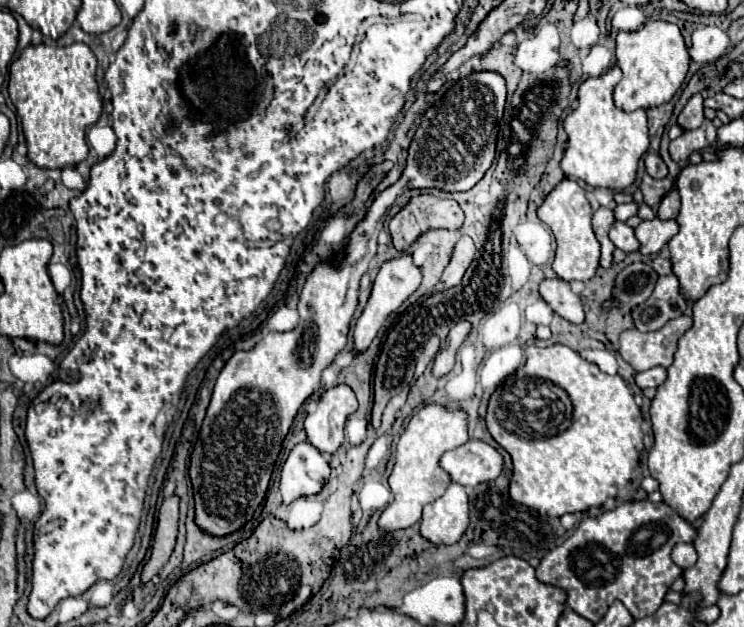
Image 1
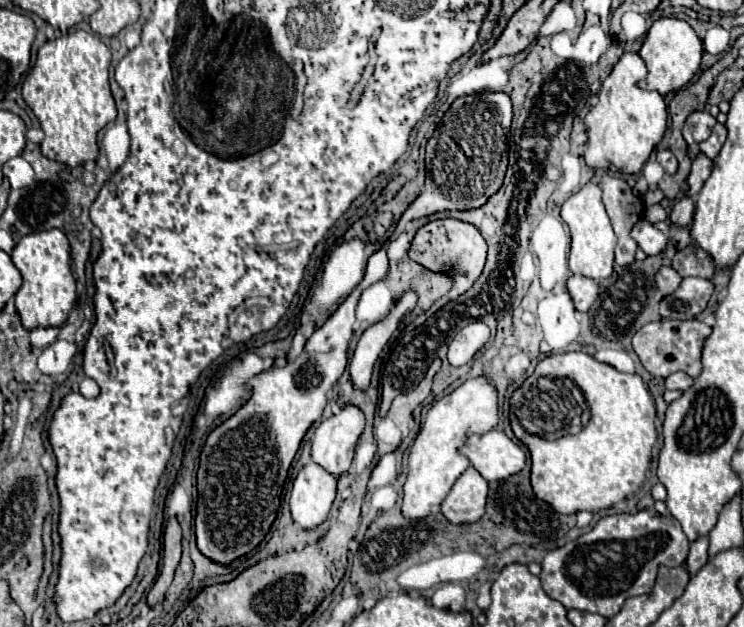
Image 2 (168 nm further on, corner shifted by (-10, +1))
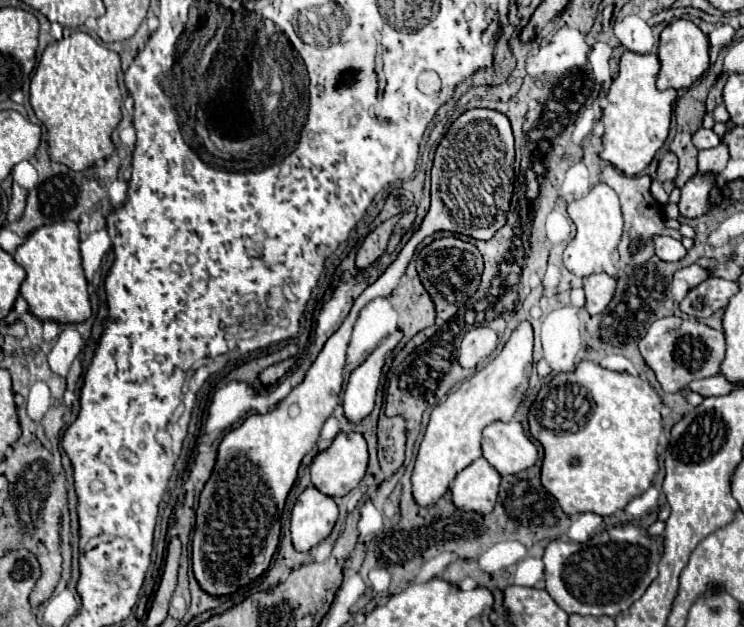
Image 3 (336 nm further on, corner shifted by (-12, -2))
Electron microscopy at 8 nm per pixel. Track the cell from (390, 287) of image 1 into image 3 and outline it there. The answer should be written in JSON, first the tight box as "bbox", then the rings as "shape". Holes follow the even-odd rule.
{"bbox":[344,331,402,421],"shape":[[[394,331],[388,335],[368,357],[366,361],[356,367],[348,379],[346,391],[344,391],[344,415],[350,421],[362,421],[366,415],[370,415],[380,383],[380,373],[386,357],[394,351],[398,341],[402,339],[402,331]]]}

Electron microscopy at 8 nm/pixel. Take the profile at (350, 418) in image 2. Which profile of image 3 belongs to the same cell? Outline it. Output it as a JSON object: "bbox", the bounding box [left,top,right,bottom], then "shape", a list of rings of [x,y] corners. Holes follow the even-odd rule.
{"bbox":[310,431,368,497],"shape":[[[340,431],[332,439],[332,443],[316,455],[316,459],[310,467],[312,485],[316,485],[322,493],[328,493],[330,497],[346,495],[348,491],[352,491],[360,483],[360,479],[366,473],[366,465],[368,465],[368,451],[366,451],[366,439],[362,437],[362,433]]]}

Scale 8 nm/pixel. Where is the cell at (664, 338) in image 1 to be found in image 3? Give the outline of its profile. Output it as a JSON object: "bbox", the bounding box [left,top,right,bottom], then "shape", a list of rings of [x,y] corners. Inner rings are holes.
{"bbox":[640,317,724,393],"shape":[[[664,317],[650,325],[646,337],[640,341],[640,353],[648,367],[656,373],[662,389],[666,393],[676,393],[694,379],[704,379],[718,373],[720,361],[724,359],[724,333],[698,321]]]}

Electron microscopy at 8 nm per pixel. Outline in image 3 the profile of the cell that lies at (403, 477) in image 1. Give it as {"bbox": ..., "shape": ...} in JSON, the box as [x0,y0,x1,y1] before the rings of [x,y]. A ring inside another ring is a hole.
{"bbox":[412,323,534,507],"shape":[[[520,323],[520,327],[506,341],[504,349],[432,411],[412,471],[412,497],[420,507],[430,507],[442,499],[448,493],[448,485],[454,481],[454,477],[482,455],[480,433],[486,425],[496,421],[508,423],[514,417],[522,395],[528,389],[532,341],[534,337],[530,323]]]}

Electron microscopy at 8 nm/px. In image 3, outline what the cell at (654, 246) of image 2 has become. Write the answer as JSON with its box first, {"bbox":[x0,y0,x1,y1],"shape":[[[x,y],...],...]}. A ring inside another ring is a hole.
{"bbox":[652,235,686,261],"shape":[[[654,235],[652,241],[654,241],[656,255],[658,255],[662,261],[680,261],[680,259],[686,255],[686,247],[684,247],[678,239],[674,239],[674,237]]]}

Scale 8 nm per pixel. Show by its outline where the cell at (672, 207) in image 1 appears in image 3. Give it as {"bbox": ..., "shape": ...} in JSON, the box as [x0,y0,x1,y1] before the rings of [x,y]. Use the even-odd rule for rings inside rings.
{"bbox":[698,143,728,175],"shape":[[[720,143],[714,149],[702,149],[698,153],[698,173],[714,173],[718,175],[728,163],[728,149],[724,149],[724,143]]]}

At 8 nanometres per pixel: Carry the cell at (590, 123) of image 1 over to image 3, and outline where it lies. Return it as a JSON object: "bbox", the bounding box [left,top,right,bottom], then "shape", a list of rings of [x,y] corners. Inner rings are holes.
{"bbox":[600,51,676,175],"shape":[[[626,51],[620,59],[620,73],[612,81],[608,89],[608,105],[602,109],[600,121],[604,123],[602,135],[602,153],[600,159],[612,163],[624,175],[640,175],[650,161],[654,159],[656,151],[664,145],[670,129],[672,117],[672,103],[676,99],[676,91],[656,91],[656,73],[660,63],[656,61],[656,53],[640,55]]]}

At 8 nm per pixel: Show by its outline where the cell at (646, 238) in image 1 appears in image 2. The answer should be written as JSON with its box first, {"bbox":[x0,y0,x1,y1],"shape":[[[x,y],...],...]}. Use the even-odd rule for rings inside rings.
{"bbox":[670,196,694,226],"shape":[[[684,196],[684,198],[680,198],[680,202],[674,204],[674,208],[670,212],[670,222],[678,224],[678,226],[686,226],[690,222],[692,214],[694,214],[694,200]]]}

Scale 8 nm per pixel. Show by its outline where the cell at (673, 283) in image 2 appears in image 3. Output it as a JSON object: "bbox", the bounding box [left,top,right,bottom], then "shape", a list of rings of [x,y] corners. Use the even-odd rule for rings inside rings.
{"bbox":[674,265,708,287],"shape":[[[690,265],[690,267],[684,267],[684,269],[680,269],[680,271],[676,271],[674,273],[674,279],[682,279],[682,281],[686,281],[690,287],[696,287],[698,283],[702,283],[704,279],[708,279],[708,273],[706,273],[706,269],[700,269],[700,265]]]}

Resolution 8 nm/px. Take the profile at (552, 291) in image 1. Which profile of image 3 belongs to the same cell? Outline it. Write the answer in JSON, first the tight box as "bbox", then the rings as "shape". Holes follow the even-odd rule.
{"bbox":[584,273,616,315],"shape":[[[606,273],[590,275],[584,279],[584,293],[586,293],[586,311],[590,315],[598,315],[604,311],[612,293],[616,289],[616,279],[608,277]]]}

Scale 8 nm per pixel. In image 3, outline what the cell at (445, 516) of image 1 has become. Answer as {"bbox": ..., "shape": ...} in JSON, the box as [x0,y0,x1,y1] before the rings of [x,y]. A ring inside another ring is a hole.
{"bbox":[450,459,500,515],"shape":[[[476,459],[464,471],[456,475],[450,485],[452,503],[460,511],[474,511],[478,515],[488,515],[494,509],[500,487],[500,475],[484,461]]]}

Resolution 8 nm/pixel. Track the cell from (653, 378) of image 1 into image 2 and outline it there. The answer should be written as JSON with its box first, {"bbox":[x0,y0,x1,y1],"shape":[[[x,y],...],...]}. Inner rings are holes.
{"bbox":[664,372,694,390],"shape":[[[674,372],[664,382],[666,382],[668,390],[688,390],[694,384],[694,380],[684,372]]]}

